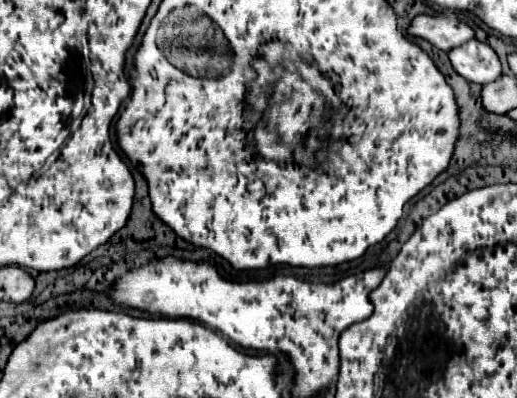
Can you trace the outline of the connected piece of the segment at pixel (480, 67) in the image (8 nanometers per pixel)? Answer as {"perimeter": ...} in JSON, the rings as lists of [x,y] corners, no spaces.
{"perimeter":[[[469,40],[453,50],[449,50],[449,60],[457,74],[469,82],[489,84],[501,76],[501,62],[489,44],[479,40]]]}

